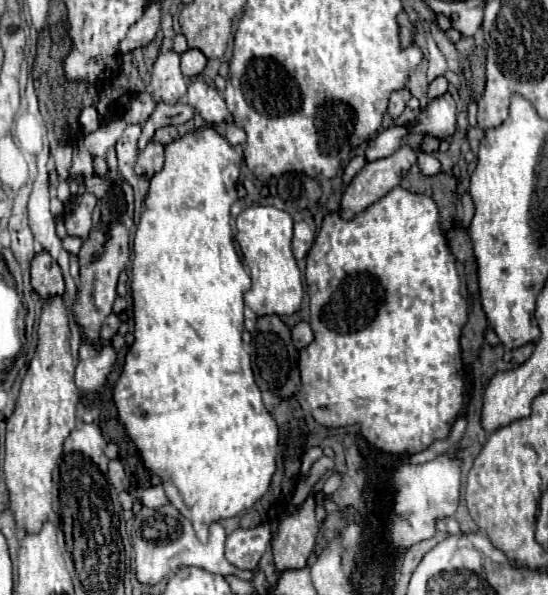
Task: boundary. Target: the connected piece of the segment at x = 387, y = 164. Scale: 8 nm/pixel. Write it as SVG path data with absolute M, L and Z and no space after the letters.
M401 145L393 155L367 163L349 183L341 199L341 213L345 219L351 219L359 211L367 209L371 203L379 201L393 187L397 187L403 175L415 163L415 151L407 145Z

